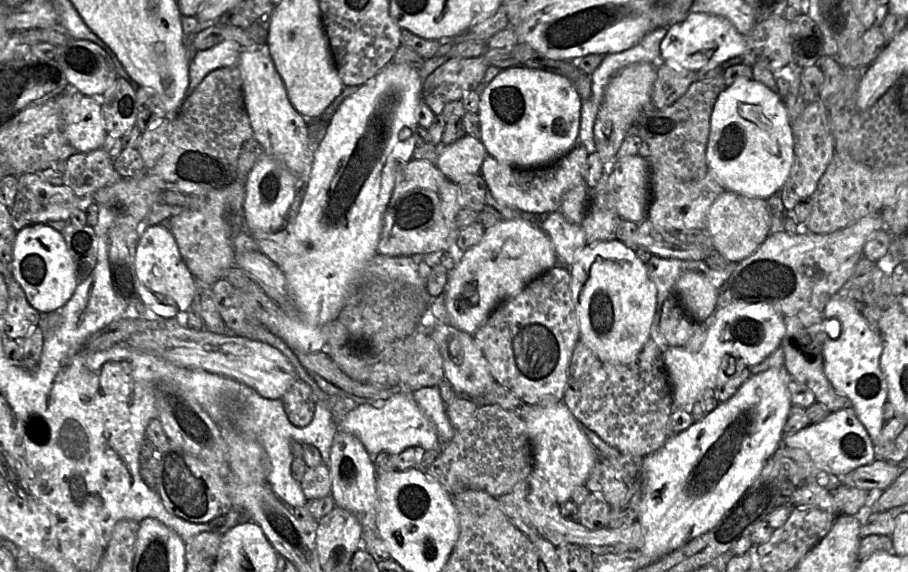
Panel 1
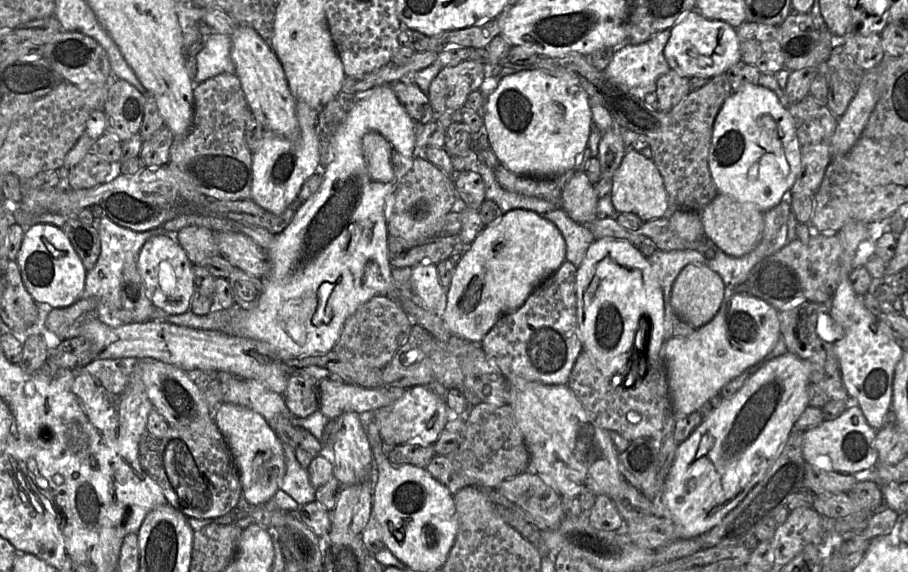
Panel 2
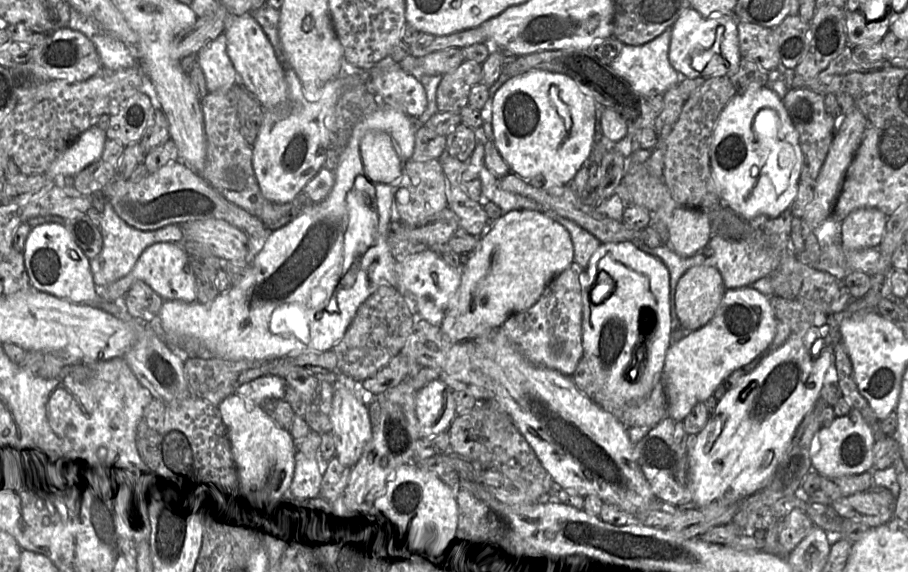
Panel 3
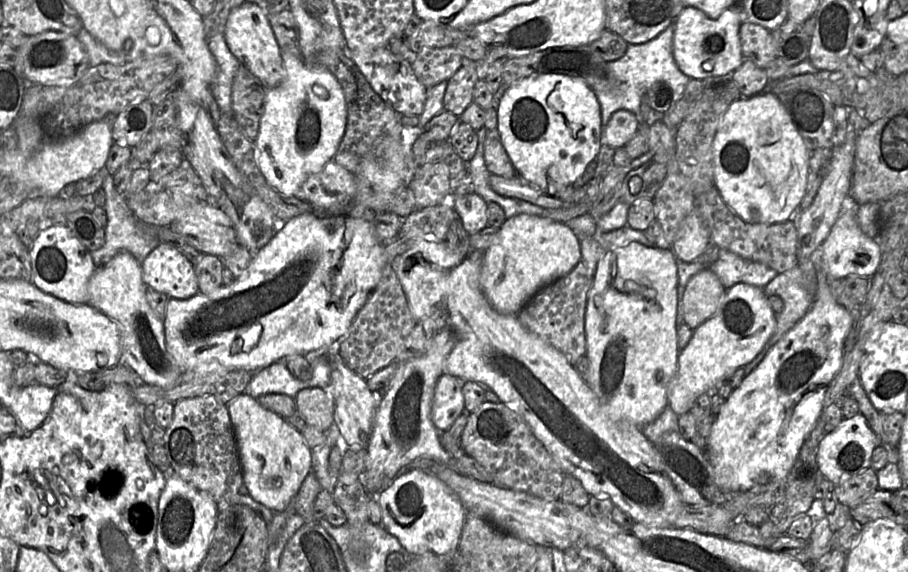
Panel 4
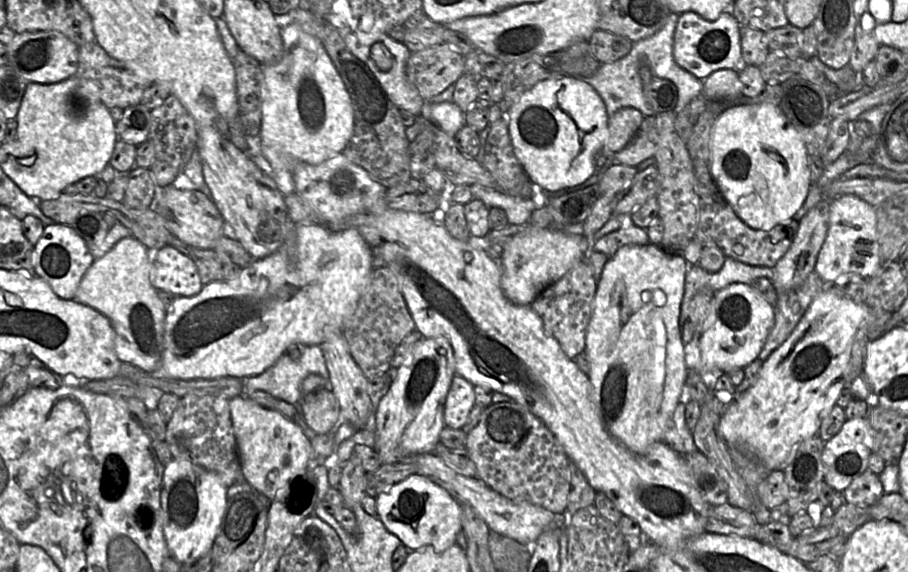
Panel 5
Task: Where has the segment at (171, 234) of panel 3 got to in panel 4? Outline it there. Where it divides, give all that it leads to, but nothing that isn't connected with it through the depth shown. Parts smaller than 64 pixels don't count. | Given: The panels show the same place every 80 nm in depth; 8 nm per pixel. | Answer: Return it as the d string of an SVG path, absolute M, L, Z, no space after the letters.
M106 174L102 188L105 191L104 210L106 211L108 222L105 226L105 242L103 246L90 252L96 268L104 266L121 251L131 253L141 263L153 248L160 243L156 238L156 234L146 234L146 231L140 227L137 219L127 206L126 195L120 195L117 192L111 174Z

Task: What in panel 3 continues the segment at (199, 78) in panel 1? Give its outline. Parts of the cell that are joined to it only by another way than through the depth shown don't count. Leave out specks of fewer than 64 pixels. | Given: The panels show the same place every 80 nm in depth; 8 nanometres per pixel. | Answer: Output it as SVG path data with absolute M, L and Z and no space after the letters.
M224 33L198 52L196 62L204 73L209 92L228 90L238 82L237 72L227 53L227 40Z

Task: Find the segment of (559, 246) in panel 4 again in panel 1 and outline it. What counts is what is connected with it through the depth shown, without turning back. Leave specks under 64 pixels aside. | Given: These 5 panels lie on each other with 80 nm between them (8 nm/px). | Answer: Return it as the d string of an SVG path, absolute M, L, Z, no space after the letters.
M502 219L498 224L487 228L481 242L461 254L459 263L449 272L446 309L450 324L474 336L501 302L520 293L527 284L557 263L554 245L540 227L523 219Z

